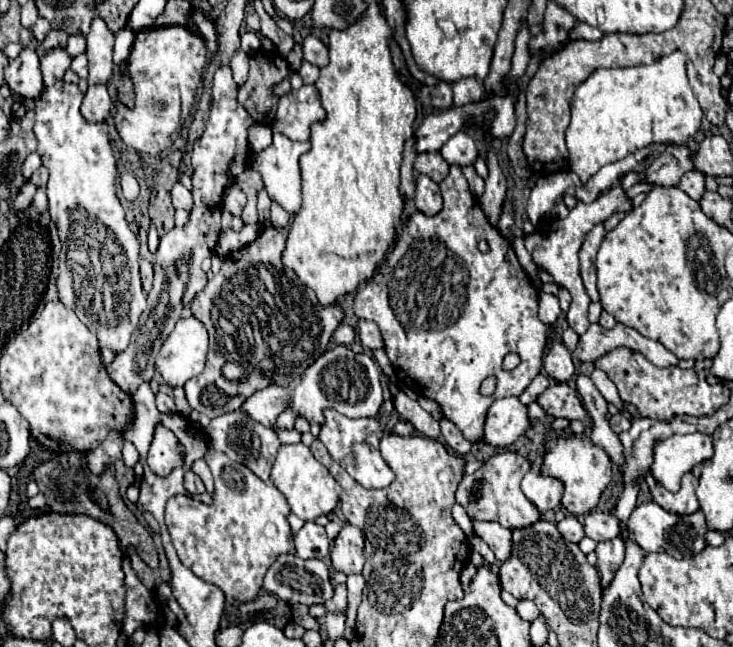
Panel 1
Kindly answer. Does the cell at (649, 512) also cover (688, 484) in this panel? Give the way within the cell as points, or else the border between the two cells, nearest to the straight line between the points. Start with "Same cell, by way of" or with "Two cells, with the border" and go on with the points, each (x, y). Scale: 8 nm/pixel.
Two cells, with the border (653, 501), (659, 504), (661, 508), (667, 510), (667, 512), (679, 514), (679, 516), (694, 514), (700, 509)

